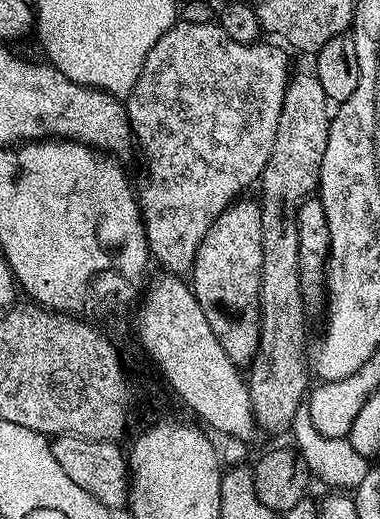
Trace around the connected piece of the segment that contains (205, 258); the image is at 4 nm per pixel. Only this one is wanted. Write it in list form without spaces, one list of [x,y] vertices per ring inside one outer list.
[[[237,199],[214,219],[198,247],[194,267],[190,274],[192,294],[198,299],[210,328],[218,335],[222,351],[238,367],[248,367],[258,351],[260,342],[260,288],[262,287],[262,211],[259,200]]]

